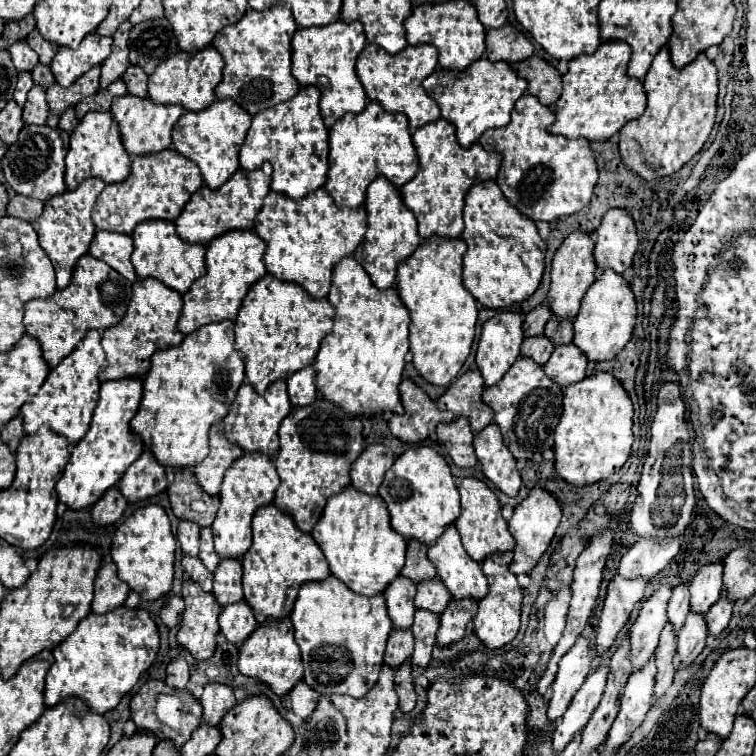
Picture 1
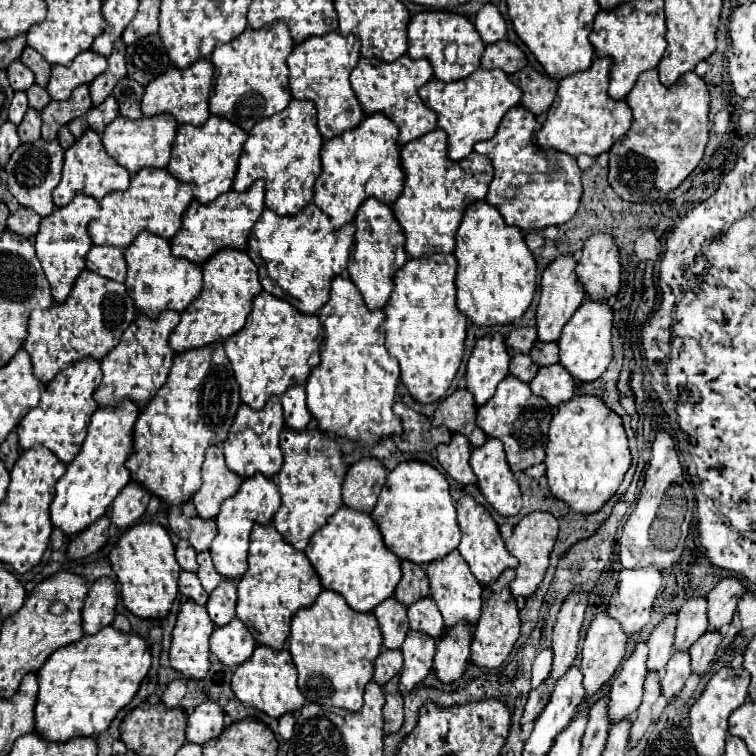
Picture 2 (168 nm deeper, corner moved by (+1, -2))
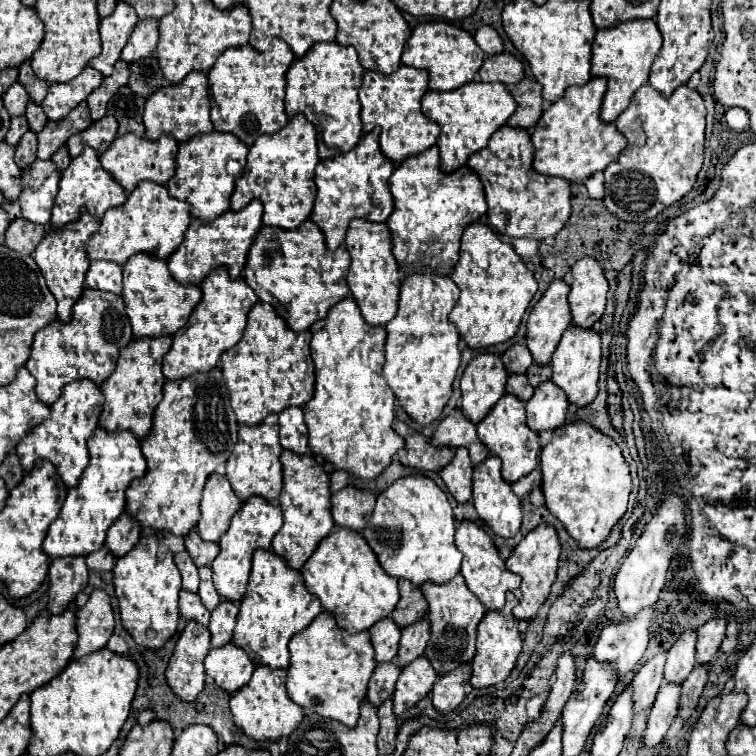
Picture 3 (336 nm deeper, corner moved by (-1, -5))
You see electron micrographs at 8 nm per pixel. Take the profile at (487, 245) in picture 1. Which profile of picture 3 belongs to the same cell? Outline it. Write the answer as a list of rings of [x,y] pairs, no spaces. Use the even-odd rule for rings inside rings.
[[[472,224],[462,234],[460,260],[450,276],[460,288],[460,298],[448,316],[458,330],[458,336],[468,348],[488,348],[510,340],[522,322],[522,316],[538,290],[534,274],[510,244],[498,240],[496,232],[486,224]]]

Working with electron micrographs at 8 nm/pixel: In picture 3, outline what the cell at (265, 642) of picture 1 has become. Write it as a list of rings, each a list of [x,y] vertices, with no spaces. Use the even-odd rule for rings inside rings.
[[[258,666],[254,670],[248,686],[244,690],[238,690],[230,698],[230,712],[234,716],[234,724],[250,740],[254,740],[254,742],[262,742],[262,740],[276,742],[280,738],[288,738],[298,728],[300,720],[304,718],[304,710],[288,698],[284,682],[286,682],[286,670],[272,670],[266,666],[264,668]]]

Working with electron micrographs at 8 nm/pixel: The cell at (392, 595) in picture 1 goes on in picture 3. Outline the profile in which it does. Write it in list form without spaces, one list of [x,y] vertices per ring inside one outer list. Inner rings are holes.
[[[386,618],[384,622],[376,622],[370,630],[370,642],[374,646],[374,660],[378,664],[392,662],[396,658],[398,642],[400,642],[400,628]]]

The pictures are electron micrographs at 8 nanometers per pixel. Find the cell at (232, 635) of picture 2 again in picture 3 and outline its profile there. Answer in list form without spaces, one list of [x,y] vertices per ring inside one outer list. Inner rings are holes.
[[[232,644],[222,646],[220,650],[210,650],[204,660],[204,668],[206,676],[228,694],[234,694],[246,686],[254,672],[254,664],[248,654],[244,654],[244,650],[236,650]]]

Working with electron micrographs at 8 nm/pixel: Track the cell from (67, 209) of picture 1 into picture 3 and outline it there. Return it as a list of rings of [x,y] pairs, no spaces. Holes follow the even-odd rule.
[[[84,212],[78,222],[68,224],[62,230],[50,230],[32,254],[32,258],[36,260],[40,272],[46,280],[48,290],[54,294],[54,298],[58,302],[60,322],[68,322],[72,318],[72,306],[76,304],[76,300],[84,292],[84,276],[88,272],[88,266],[90,266],[90,260],[86,256],[84,246],[90,240],[90,236],[96,234],[98,226],[100,226],[100,222],[96,222],[88,212]]]

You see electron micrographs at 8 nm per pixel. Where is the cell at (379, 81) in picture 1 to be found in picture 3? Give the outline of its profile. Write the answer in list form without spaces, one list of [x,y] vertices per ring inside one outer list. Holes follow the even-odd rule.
[[[400,66],[396,72],[390,76],[376,74],[368,70],[364,74],[362,86],[360,86],[360,104],[362,104],[362,124],[364,124],[364,134],[372,130],[380,130],[380,150],[386,158],[392,162],[400,164],[404,158],[412,154],[420,154],[426,148],[434,146],[440,128],[432,124],[430,118],[426,118],[420,110],[420,98],[428,90],[428,74],[424,70],[412,70],[410,66]]]

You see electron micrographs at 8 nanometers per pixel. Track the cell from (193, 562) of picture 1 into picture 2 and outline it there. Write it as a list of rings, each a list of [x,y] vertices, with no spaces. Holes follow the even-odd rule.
[[[180,571],[180,579],[178,579],[178,587],[180,593],[194,599],[196,603],[204,605],[208,601],[208,593],[204,591],[204,587],[198,583],[198,575],[190,573],[190,571]]]

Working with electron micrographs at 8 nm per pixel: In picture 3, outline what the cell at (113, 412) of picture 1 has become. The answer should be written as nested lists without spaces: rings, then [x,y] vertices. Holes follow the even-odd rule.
[[[96,430],[94,438],[88,442],[90,466],[84,470],[80,484],[68,490],[66,502],[60,516],[48,530],[48,536],[42,544],[42,550],[48,558],[66,558],[66,556],[88,556],[104,546],[108,528],[124,512],[124,492],[134,478],[146,474],[146,462],[140,450],[140,442],[130,432],[106,432]]]

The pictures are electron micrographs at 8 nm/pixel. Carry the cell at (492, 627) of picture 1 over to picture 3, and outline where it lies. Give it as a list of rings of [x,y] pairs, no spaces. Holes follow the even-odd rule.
[[[508,592],[506,598],[506,608],[498,612],[486,612],[478,626],[478,642],[476,642],[476,656],[472,658],[472,678],[470,684],[472,688],[488,688],[494,686],[510,676],[510,672],[516,666],[518,654],[522,650],[522,638],[518,632],[518,622],[512,618],[512,608],[516,606],[518,598]]]

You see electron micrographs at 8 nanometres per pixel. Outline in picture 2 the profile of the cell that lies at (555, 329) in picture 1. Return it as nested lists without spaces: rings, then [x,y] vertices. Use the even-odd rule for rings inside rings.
[[[536,341],[532,351],[530,351],[530,357],[534,359],[534,363],[538,367],[544,367],[544,365],[552,365],[558,361],[558,343],[552,341],[552,343],[544,343],[544,341]]]

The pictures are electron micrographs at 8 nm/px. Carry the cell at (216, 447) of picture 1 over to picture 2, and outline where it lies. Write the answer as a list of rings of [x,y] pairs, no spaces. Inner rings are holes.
[[[218,445],[206,449],[202,465],[202,487],[194,493],[192,503],[200,517],[216,517],[224,499],[234,495],[242,479],[226,467],[224,453]]]

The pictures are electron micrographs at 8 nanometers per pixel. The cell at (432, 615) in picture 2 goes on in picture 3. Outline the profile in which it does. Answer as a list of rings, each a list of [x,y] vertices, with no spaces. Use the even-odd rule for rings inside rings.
[[[424,618],[412,626],[406,626],[402,630],[402,638],[400,638],[398,654],[396,654],[396,664],[400,668],[404,668],[412,660],[422,656],[426,642],[428,642],[428,622],[424,622]]]

